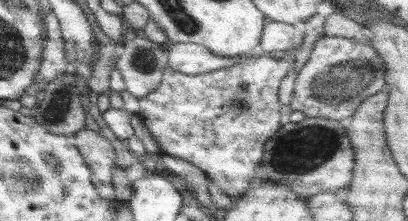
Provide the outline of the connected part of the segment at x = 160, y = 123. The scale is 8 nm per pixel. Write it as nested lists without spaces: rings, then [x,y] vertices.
[[[299,47],[290,49],[281,59],[276,59],[272,53],[265,53],[261,57],[251,57],[237,65],[199,75],[185,75],[167,66],[155,91],[139,98],[137,115],[161,147],[161,153],[195,164],[229,197],[240,200],[241,195],[256,182],[255,169],[263,159],[266,141],[282,126],[279,121],[282,104],[278,99],[278,89],[282,78],[293,67],[297,51]]]

